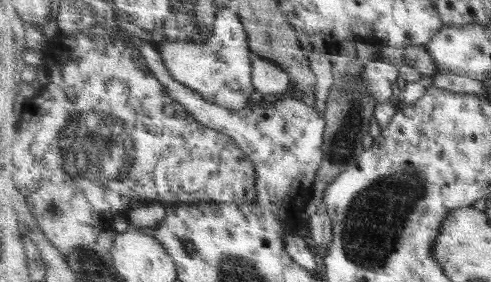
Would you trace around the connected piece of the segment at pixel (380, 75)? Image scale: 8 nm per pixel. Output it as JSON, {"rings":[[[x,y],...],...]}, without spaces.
{"rings":[[[376,58],[365,70],[364,81],[373,98],[379,103],[390,101],[389,99],[395,95],[395,85],[401,79],[399,66],[391,61]]]}

